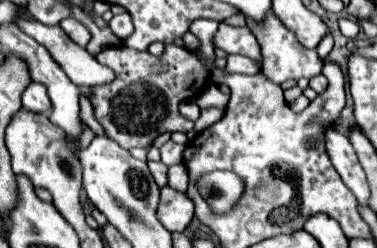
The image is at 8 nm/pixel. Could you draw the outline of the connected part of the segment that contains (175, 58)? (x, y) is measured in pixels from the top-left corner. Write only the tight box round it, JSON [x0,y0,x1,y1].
[88,44,210,148]

